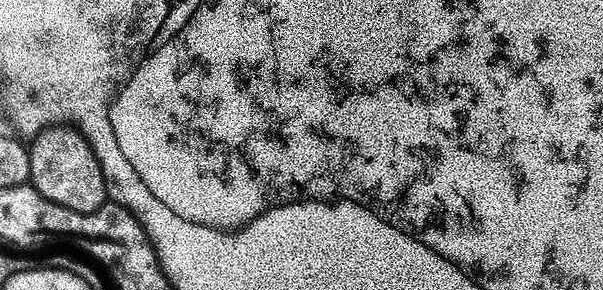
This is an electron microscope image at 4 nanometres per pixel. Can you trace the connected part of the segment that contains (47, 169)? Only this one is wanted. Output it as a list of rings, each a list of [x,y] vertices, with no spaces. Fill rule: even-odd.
[[[56,127],[37,136],[31,144],[32,182],[42,197],[54,201],[54,205],[62,205],[66,209],[74,209],[74,213],[98,213],[105,203],[109,202],[106,177],[102,173],[102,165],[91,145],[83,135],[75,129]]]

